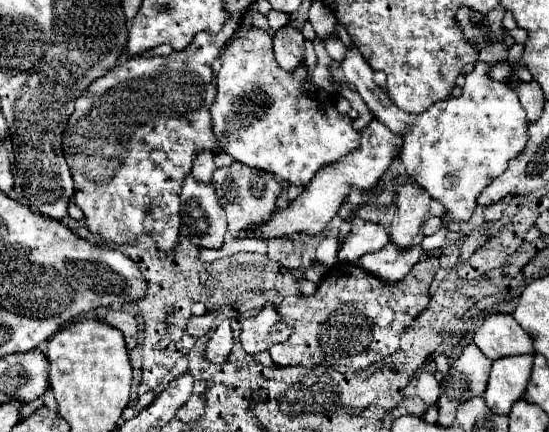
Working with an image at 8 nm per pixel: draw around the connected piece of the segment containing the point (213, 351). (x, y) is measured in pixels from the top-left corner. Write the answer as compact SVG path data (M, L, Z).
M222 321L222 323L214 329L210 341L206 343L206 347L204 347L204 357L206 357L210 363L218 363L218 365L220 365L220 363L226 363L230 349L232 349L232 329L230 329L230 323L228 323L228 321Z

